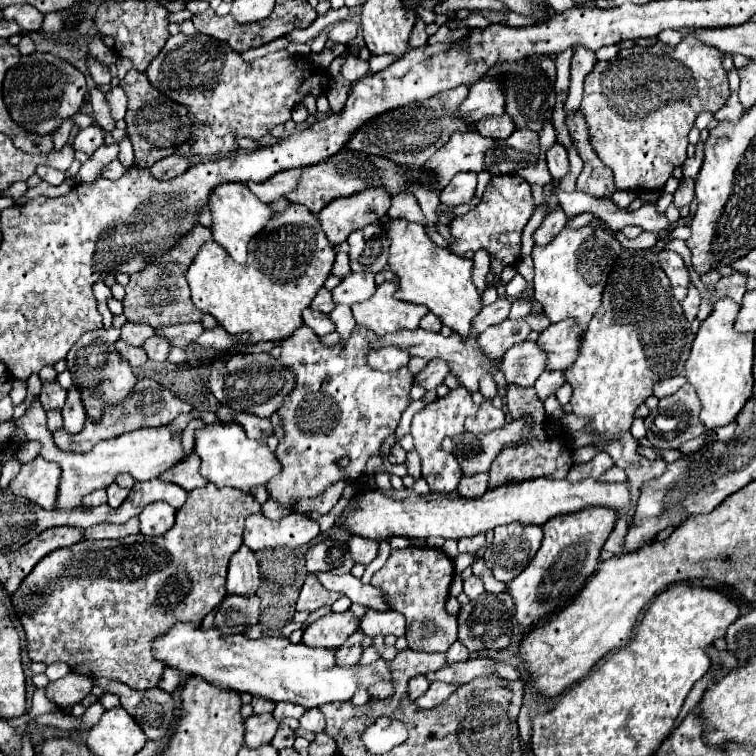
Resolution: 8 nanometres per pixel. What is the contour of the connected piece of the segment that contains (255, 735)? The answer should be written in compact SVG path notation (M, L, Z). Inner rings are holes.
M271 713L265 715L251 715L245 719L245 745L251 749L257 749L261 745L271 743L279 723L273 719Z

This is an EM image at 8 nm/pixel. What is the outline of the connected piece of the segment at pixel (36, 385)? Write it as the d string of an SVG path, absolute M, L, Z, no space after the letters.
M37 373L32 374L27 380L27 396L24 400L27 406L27 409L30 408L34 398L40 394L42 388L42 382Z

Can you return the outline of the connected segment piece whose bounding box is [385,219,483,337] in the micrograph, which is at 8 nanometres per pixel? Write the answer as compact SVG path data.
M391 219L385 231L389 239L389 269L399 279L395 297L401 301L425 305L429 311L441 317L443 325L447 325L453 333L461 337L473 337L473 319L483 307L481 293L471 279L473 261L453 255L449 249L437 247L425 233L425 227L419 223Z

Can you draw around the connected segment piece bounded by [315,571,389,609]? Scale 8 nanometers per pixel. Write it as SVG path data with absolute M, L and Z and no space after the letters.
M329 571L315 573L321 585L325 585L331 591L339 591L341 595L349 597L353 603L371 607L371 609L389 609L389 605L383 599L383 593L375 589L373 585L363 585L359 579L355 579L351 573L345 575L333 575Z

